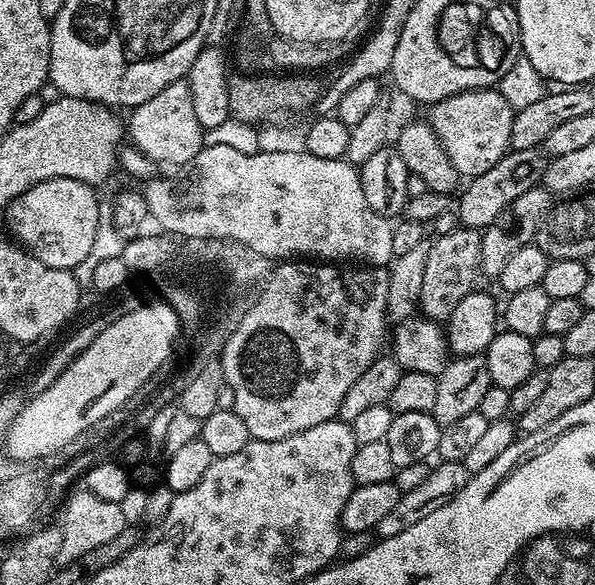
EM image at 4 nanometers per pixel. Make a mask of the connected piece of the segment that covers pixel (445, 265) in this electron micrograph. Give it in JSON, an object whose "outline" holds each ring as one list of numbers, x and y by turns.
{"outline":[[459,225,455,231,448,232,447,235,436,236,428,246,418,308,422,316,445,323,460,300,474,288,475,277,478,277,480,272,481,233,476,229]]}

